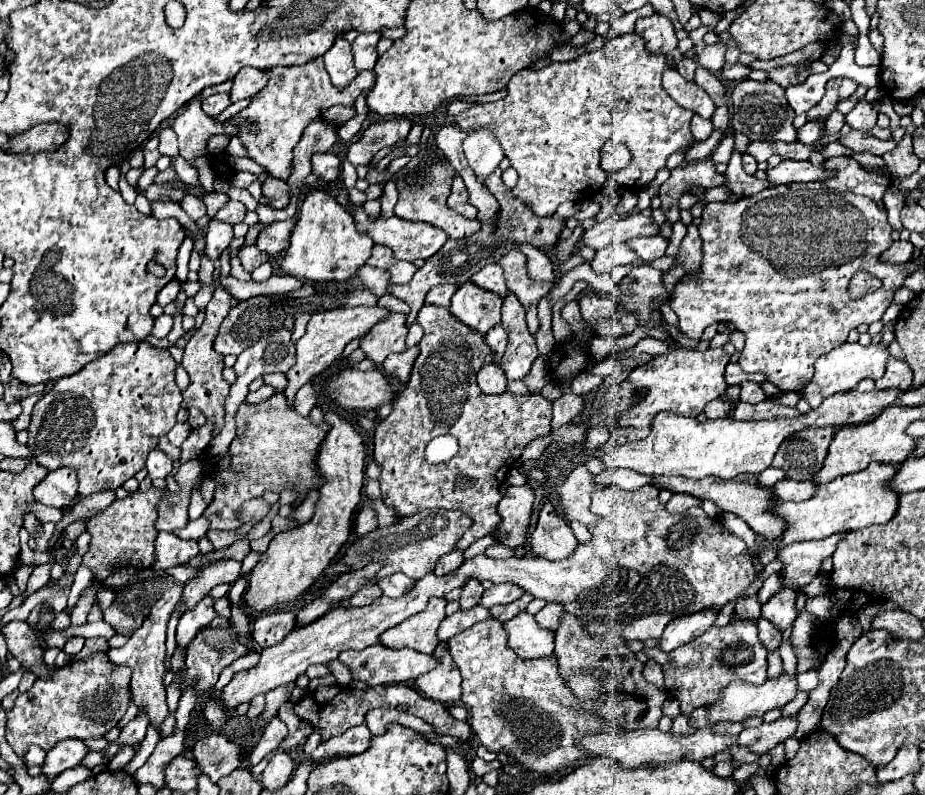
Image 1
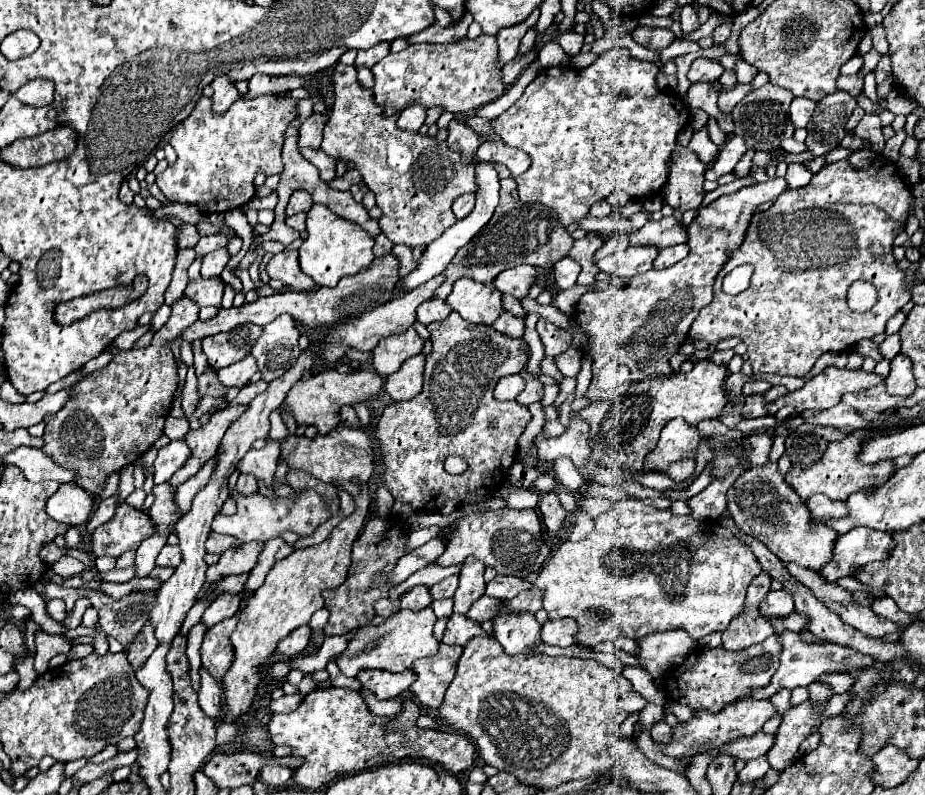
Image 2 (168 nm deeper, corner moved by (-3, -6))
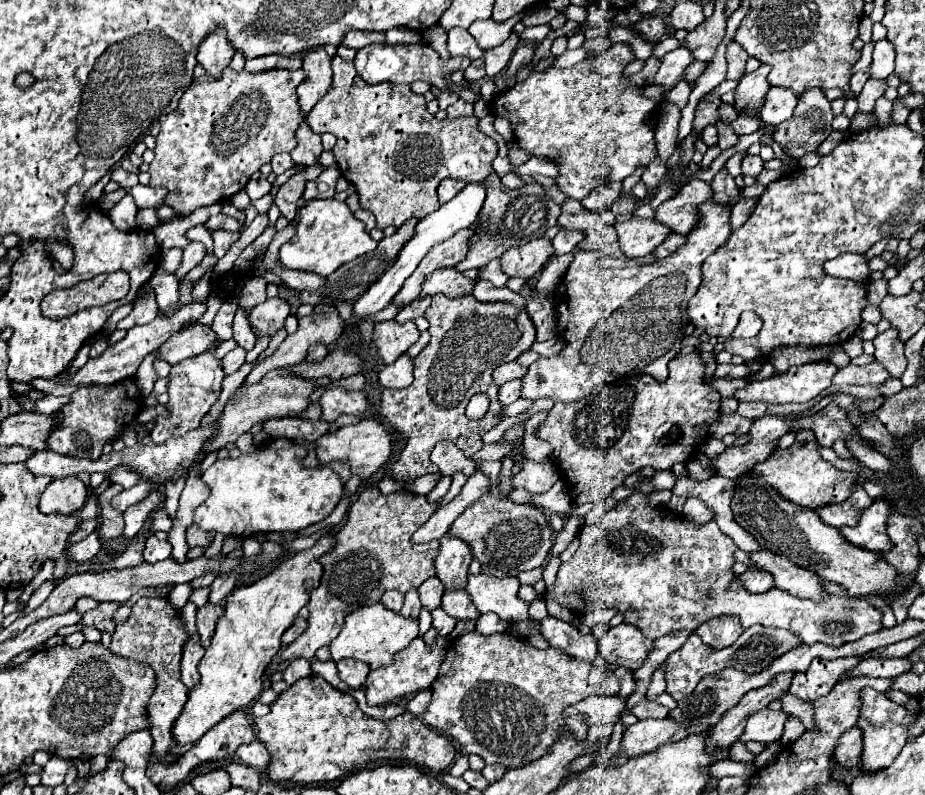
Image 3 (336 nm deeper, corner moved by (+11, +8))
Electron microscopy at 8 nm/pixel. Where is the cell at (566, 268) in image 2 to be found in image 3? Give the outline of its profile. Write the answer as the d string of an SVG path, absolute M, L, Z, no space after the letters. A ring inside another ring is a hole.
M560 230L560 232L558 232L558 236L552 240L554 250L556 250L556 256L572 252L572 250L574 250L574 246L576 246L582 238L584 238L584 234L582 234L582 232L578 232L578 230Z

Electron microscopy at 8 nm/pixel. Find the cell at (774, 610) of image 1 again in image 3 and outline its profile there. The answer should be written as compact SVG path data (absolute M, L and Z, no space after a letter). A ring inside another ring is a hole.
M746 570L744 574L738 576L740 578L740 584L748 590L748 592L768 592L774 588L772 584L772 574L770 572L764 572L764 570Z

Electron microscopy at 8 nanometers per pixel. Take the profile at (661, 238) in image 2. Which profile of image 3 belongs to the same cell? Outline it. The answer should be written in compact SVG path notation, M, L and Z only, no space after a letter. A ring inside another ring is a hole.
M692 178L680 188L676 196L668 198L656 208L654 220L672 228L676 234L688 234L698 220L696 206L708 198L712 198L710 186L698 178Z

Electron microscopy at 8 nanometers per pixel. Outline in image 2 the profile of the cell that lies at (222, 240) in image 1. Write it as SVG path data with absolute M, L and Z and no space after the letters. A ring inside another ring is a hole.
M226 248L222 250L214 250L203 257L201 266L201 277L209 279L217 277L221 274L222 270L226 266L230 259L230 254Z

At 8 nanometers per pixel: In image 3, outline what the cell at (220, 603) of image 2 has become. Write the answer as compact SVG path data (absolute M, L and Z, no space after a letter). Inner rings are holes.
M218 576L210 586L210 604L220 604L236 586L236 576Z

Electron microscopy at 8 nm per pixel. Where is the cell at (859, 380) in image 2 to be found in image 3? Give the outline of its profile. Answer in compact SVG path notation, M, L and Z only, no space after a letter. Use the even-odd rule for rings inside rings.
M808 362L802 366L792 366L788 372L784 372L782 376L772 376L768 380L760 380L760 382L750 382L746 388L736 390L736 398L740 402L756 402L762 400L766 404L788 404L788 402L810 402L812 398L816 398L818 394L822 394L830 384L832 384L832 376L838 372L840 368L830 364L830 362Z

